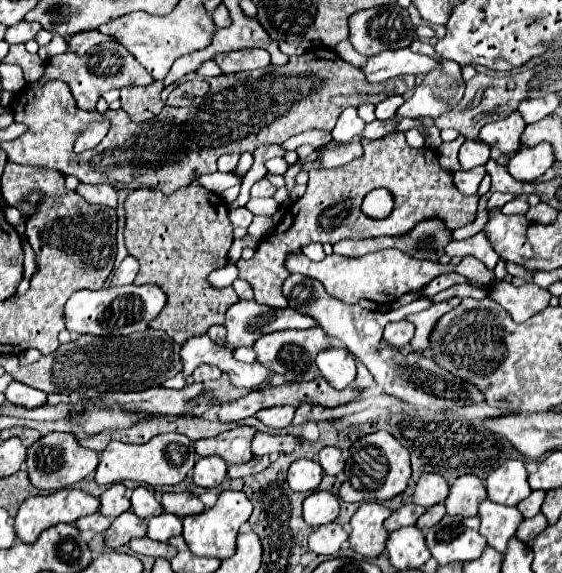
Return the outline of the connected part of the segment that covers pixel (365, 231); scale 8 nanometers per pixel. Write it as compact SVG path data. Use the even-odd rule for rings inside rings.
M390 132L378 140L362 138L360 142L364 148L364 154L360 158L332 170L310 170L310 180L304 196L284 212L282 222L256 248L254 258L240 258L236 262L238 278L246 278L246 282L254 286L254 300L258 304L266 304L272 308L288 306L288 300L282 294L282 284L290 276L286 258L294 250L310 242L336 244L344 238L360 240L374 236L406 236L416 224L428 218L440 220L450 232L474 222L478 194L460 194L448 178L448 172L440 168L434 150L410 148L406 144L404 132ZM374 188L388 188L396 200L392 214L384 220L374 220L360 210L362 198Z

